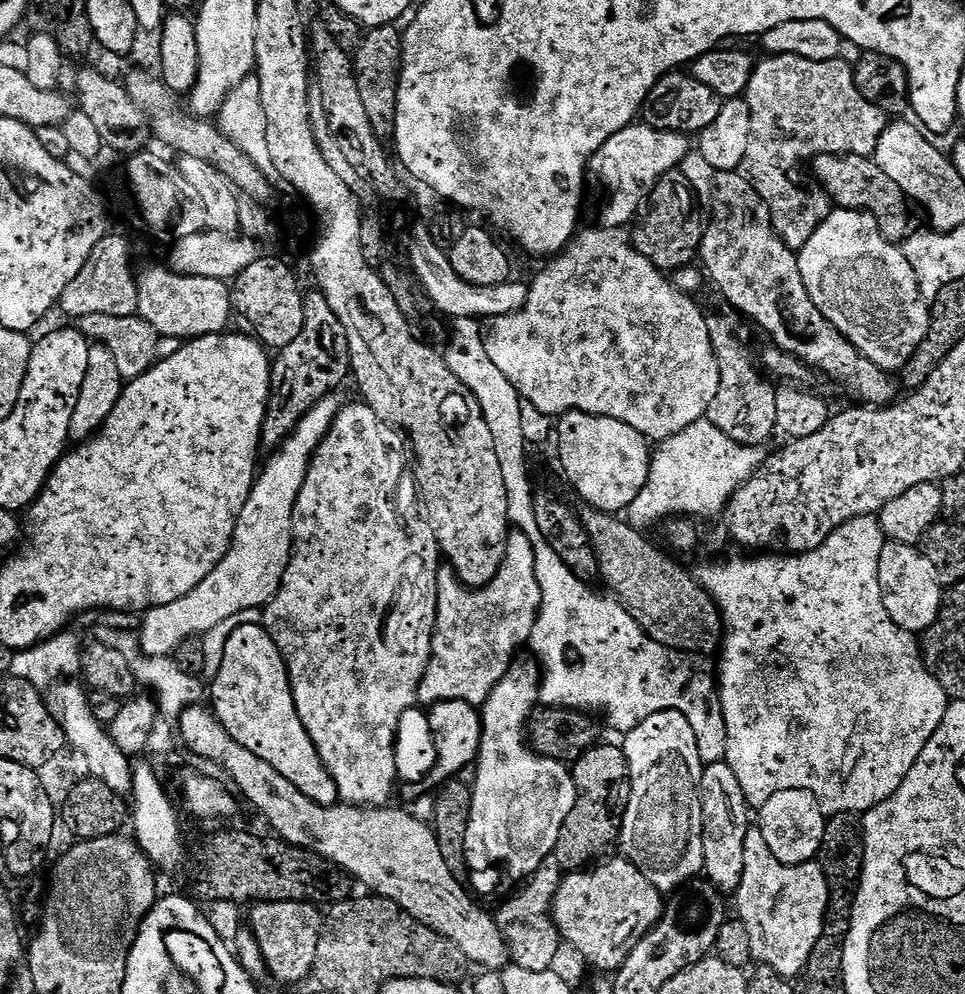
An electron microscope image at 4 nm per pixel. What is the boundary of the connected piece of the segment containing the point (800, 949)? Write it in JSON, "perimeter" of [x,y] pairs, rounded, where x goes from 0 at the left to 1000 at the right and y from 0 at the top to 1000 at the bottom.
{"perimeter":[[[779,831],[771,839],[771,858],[769,859],[769,881],[767,890],[761,898],[765,925],[773,932],[777,940],[777,956],[780,967],[791,973],[800,974],[807,982],[813,984],[828,983],[837,970],[839,960],[846,955],[846,949],[854,942],[854,928],[860,904],[858,881],[849,868],[811,869],[798,859],[794,843],[790,843],[787,832]]]}

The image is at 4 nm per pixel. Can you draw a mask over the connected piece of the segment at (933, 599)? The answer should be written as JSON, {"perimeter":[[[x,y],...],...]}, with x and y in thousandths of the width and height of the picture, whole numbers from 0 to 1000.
{"perimeter":[[[920,543],[914,561],[910,561],[910,586],[914,590],[914,606],[927,628],[946,638],[955,638],[968,630],[980,596],[968,565],[950,548]]]}

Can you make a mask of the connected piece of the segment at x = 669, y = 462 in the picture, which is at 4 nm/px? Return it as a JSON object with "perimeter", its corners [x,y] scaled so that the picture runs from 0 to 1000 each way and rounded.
{"perimeter":[[[733,421],[698,437],[692,443],[683,444],[681,451],[684,452],[675,456],[672,484],[661,501],[657,501],[654,518],[678,523],[682,519],[691,520],[693,517],[704,516],[701,514],[712,507],[717,511],[738,511],[741,507],[750,509],[773,482],[772,448],[748,437],[748,433],[744,433],[744,429],[740,429]]]}

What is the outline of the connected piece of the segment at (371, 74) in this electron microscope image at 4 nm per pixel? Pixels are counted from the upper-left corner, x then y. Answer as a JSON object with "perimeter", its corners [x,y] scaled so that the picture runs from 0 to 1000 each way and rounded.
{"perimeter":[[[397,24],[394,28],[382,28],[376,34],[377,41],[367,52],[371,92],[388,135],[395,143],[402,143],[410,135],[410,96],[415,90],[415,69],[419,58],[417,32],[410,24]]]}

